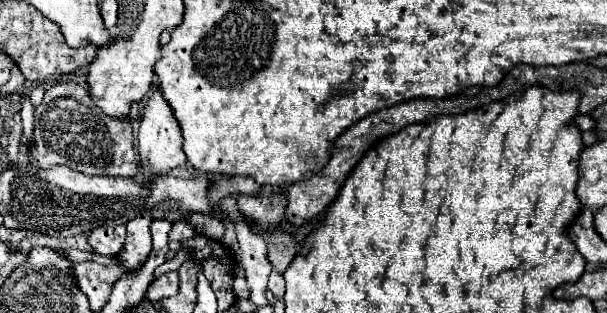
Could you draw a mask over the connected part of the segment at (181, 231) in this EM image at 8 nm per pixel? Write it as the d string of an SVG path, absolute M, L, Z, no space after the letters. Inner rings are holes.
M178 221L178 223L174 223L174 227L170 231L170 241L182 241L182 239L188 239L188 237L194 237L194 235L196 235L196 231L192 227Z

